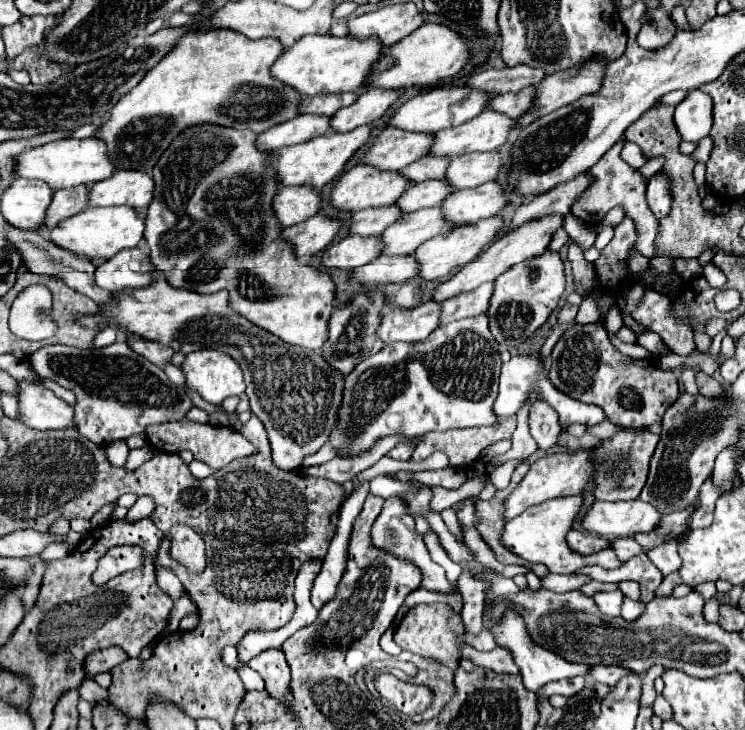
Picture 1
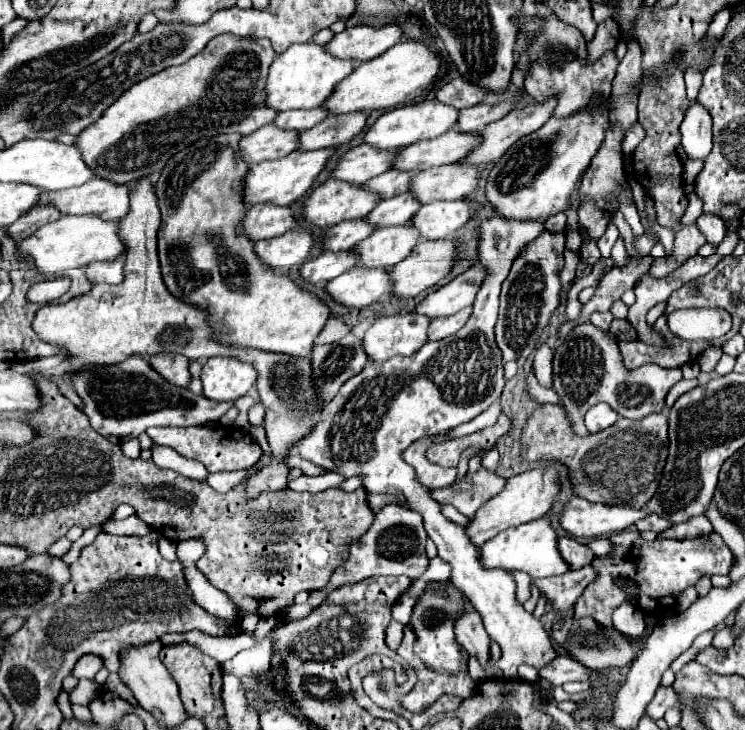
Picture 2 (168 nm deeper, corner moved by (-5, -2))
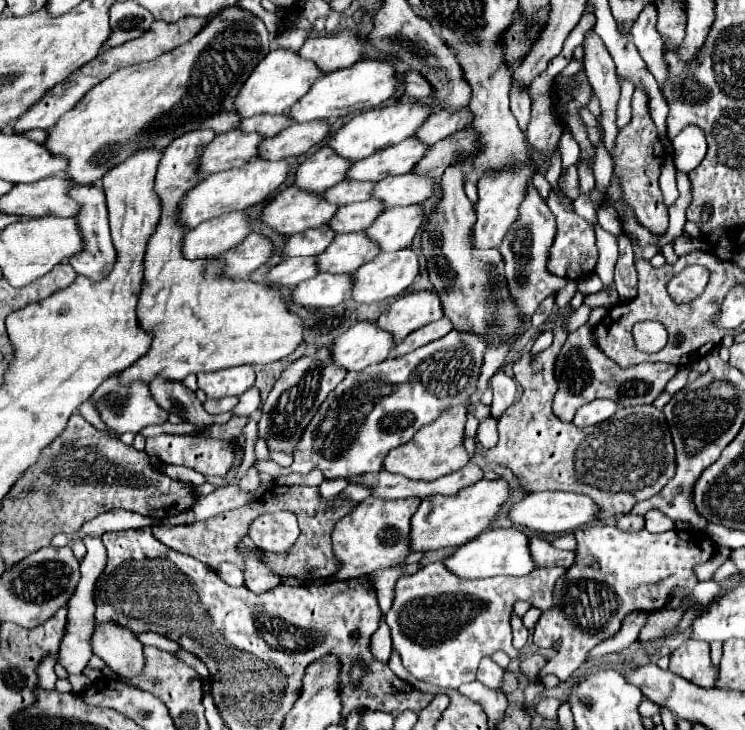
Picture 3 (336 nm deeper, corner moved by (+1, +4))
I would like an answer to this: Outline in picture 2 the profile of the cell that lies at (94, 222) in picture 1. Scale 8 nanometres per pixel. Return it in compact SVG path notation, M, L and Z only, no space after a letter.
M96 214L62 216L60 220L46 224L28 240L20 242L20 256L32 256L38 272L54 274L68 268L82 268L90 262L116 260L126 252L124 242L118 236L118 222L106 222Z

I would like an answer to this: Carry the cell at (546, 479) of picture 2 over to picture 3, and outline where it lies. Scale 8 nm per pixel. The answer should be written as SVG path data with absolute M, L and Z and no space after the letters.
M478 480L452 496L426 496L410 520L410 552L458 548L492 526L498 508L508 500L506 480Z

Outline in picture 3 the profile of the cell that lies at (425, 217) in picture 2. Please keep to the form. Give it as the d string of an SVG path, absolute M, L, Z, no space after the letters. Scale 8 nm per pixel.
M396 206L394 210L384 210L364 232L380 252L396 252L412 244L422 220L420 206Z

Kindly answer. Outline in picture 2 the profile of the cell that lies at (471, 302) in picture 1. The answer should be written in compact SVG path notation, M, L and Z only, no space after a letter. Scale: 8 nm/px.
M462 308L460 312L452 314L452 316L440 316L440 318L434 318L430 328L428 328L428 338L430 340L442 340L454 332L458 332L470 318L472 314L472 308Z

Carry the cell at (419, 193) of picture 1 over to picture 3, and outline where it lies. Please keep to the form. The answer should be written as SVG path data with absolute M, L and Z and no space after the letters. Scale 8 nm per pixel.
M366 200L366 202L356 202L354 206L340 206L338 212L326 222L326 226L334 234L352 234L352 232L362 232L374 218L382 212L382 206L378 202Z

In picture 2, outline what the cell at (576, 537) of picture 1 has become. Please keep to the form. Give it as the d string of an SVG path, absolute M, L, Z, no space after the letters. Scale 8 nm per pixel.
M570 536L560 538L558 548L560 548L564 560L570 564L570 570L578 570L582 566L588 566L594 560L594 552L586 544L582 544Z

